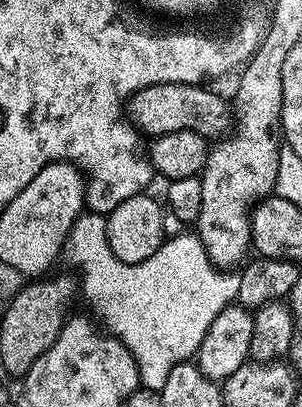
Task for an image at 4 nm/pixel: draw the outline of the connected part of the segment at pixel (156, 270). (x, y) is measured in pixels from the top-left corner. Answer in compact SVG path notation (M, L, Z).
M82 213L74 223L67 242L67 256L73 263L81 266L79 287L83 299L93 306L92 314L108 334L114 335L135 357L137 378L140 386L148 391L161 391L167 385L167 373L179 363L192 360L197 354L211 321L237 299L239 293L239 274L218 267L207 257L207 249L196 233L166 238L161 248L153 256L138 264L124 264L111 253L105 236L104 215Z

